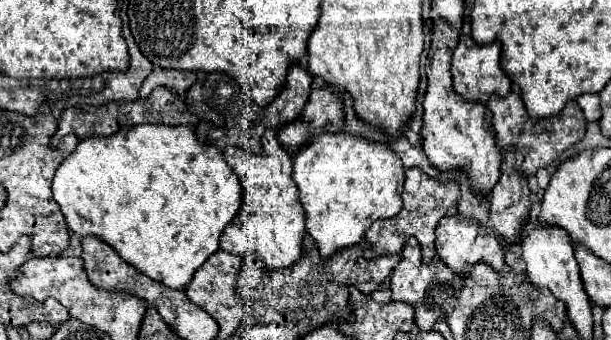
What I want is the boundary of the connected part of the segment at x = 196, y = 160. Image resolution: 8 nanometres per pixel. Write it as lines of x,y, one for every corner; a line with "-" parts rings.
145,123
145,125
135,125
133,129
127,129
127,131
113,133
109,137
95,135
95,137
79,141
75,151
71,155
67,155
63,159
63,163
59,165
59,169
55,171
55,177
53,177
53,197
59,203
61,213
67,219
69,231
79,233
79,235
97,235
103,241
107,241
137,271
145,273
147,277
151,277
151,279
155,279
155,281
159,281
159,283
163,283
167,287
185,289
185,285
191,281
193,273
209,259
209,255
213,255
219,249
219,237
221,237
225,225
229,225
229,219
233,219
233,215
237,213
237,209
241,205
241,199
243,199
243,191
241,191
237,175
225,163
223,151
219,147
215,147
215,145
199,141
197,133
191,127
187,127
187,125
167,127
167,125
149,125
149,123

